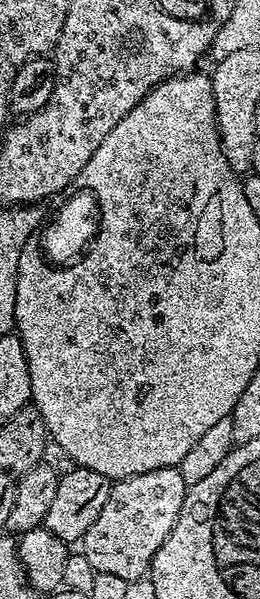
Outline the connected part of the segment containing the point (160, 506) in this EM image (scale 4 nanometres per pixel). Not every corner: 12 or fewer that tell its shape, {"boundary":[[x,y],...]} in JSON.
{"boundary":[[179,467],[115,481],[82,551],[145,579],[189,487]]}

